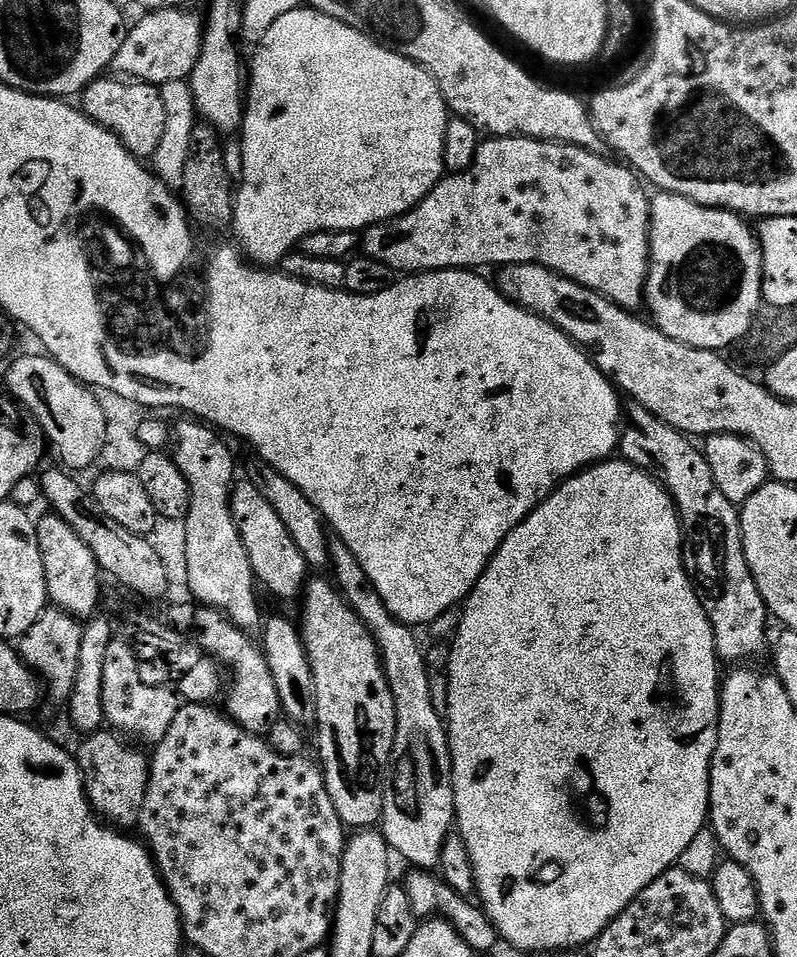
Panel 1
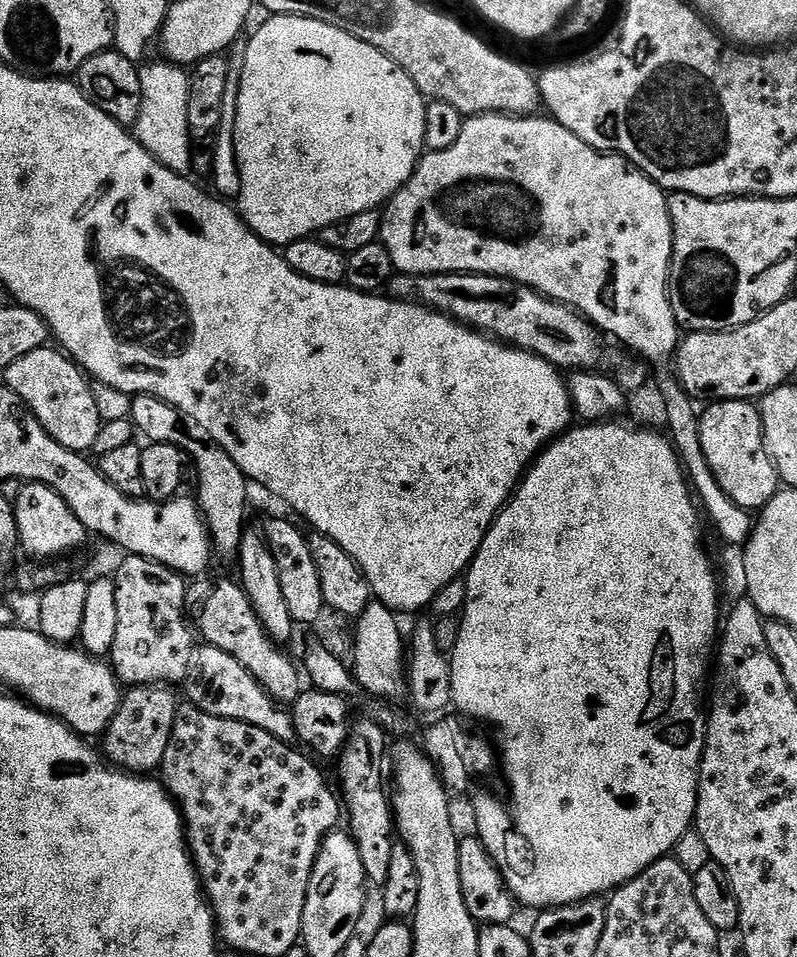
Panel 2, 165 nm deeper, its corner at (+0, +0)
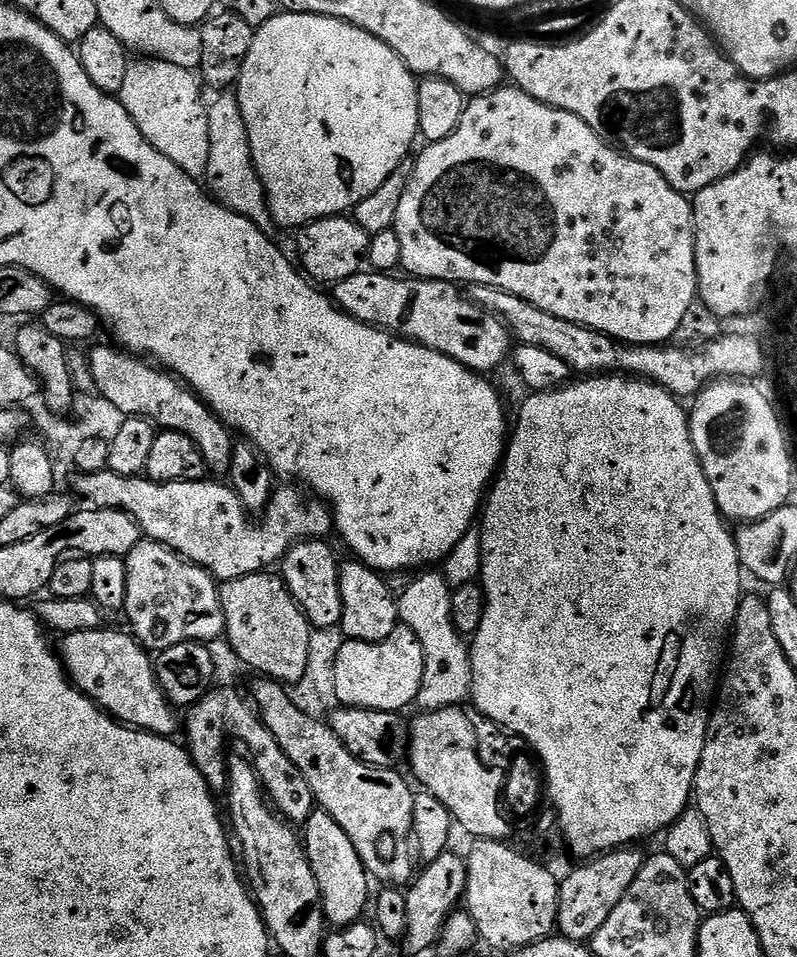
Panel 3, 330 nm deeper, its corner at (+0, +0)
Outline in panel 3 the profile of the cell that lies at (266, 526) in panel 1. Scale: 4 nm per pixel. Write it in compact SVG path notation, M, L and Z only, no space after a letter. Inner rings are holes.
M327 539L300 540L288 549L283 560L279 561L278 572L288 588L294 602L306 614L306 618L312 623L313 629L335 628L342 618L342 594L338 590L338 574L340 573L341 561L336 560L336 552L328 545Z

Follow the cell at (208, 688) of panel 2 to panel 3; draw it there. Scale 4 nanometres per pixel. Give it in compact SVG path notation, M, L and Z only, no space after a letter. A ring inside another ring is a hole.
M267 678L257 679L257 684L250 691L251 699L254 701L254 707L260 716L264 719L266 730L274 734L278 746L282 746L286 758L302 770L302 778L312 791L313 801L346 830L346 838L354 842L354 850L358 850L358 858L362 858L365 870L369 877L376 876L384 886L404 886L413 879L412 864L408 859L413 859L414 848L410 843L412 840L412 811L414 802L412 801L413 789L408 789L408 784L399 776L399 771L390 768L375 768L369 764L364 764L334 734L334 730L329 728L323 720L315 720L309 715L298 710L292 701L292 693L285 685L276 683L275 680Z

